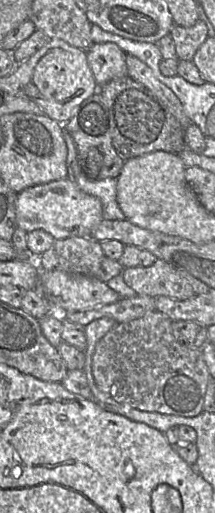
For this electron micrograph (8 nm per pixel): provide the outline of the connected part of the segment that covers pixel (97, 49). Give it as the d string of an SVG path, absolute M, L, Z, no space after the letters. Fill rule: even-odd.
M94 43L86 54L89 67L98 85L128 76L127 54L116 44Z

